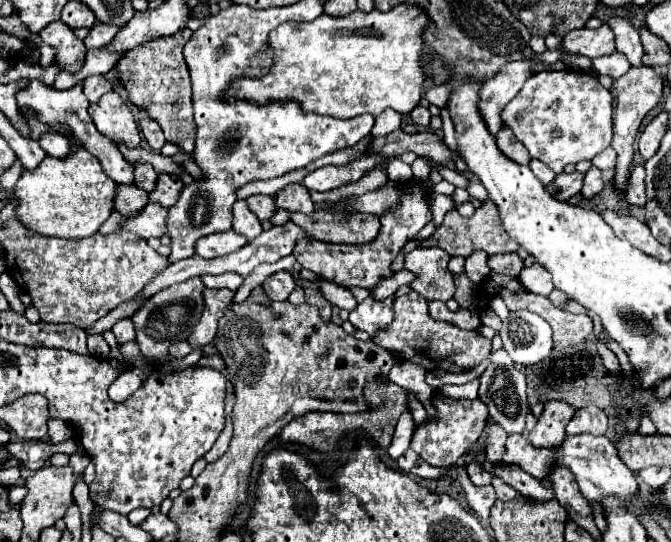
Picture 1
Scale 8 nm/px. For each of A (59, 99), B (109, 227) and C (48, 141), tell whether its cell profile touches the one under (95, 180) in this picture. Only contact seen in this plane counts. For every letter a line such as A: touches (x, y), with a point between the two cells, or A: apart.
A: touches (99, 164)
B: touches (104, 221)
C: touches (58, 156)

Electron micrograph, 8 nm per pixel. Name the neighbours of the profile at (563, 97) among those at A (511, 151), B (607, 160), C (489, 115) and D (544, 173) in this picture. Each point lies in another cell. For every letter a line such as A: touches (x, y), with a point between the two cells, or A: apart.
A: touches (517, 139)
B: touches (599, 152)
C: touches (512, 98)
D: touches (544, 163)

